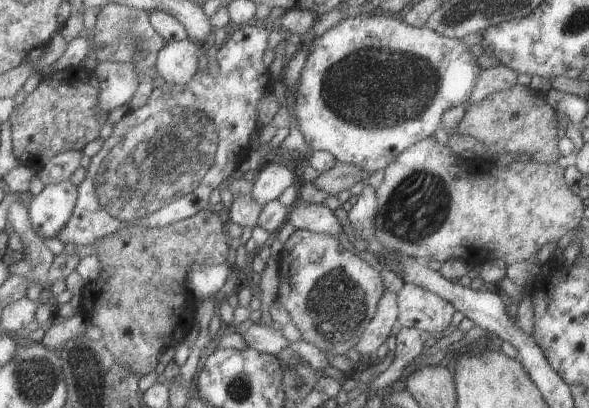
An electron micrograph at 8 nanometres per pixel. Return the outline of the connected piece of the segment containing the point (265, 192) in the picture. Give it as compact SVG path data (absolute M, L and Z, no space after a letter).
M271 163L263 167L252 189L254 200L262 207L274 202L286 188L296 183L294 172L282 164Z

